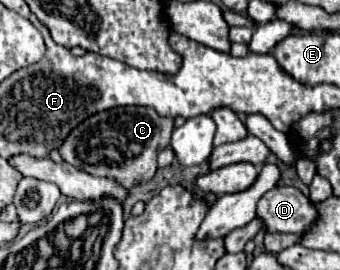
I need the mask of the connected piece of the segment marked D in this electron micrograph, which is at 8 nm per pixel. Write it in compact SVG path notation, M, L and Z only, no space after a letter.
M275 186L257 202L257 218L263 220L265 232L305 236L319 218L311 200L295 186Z

